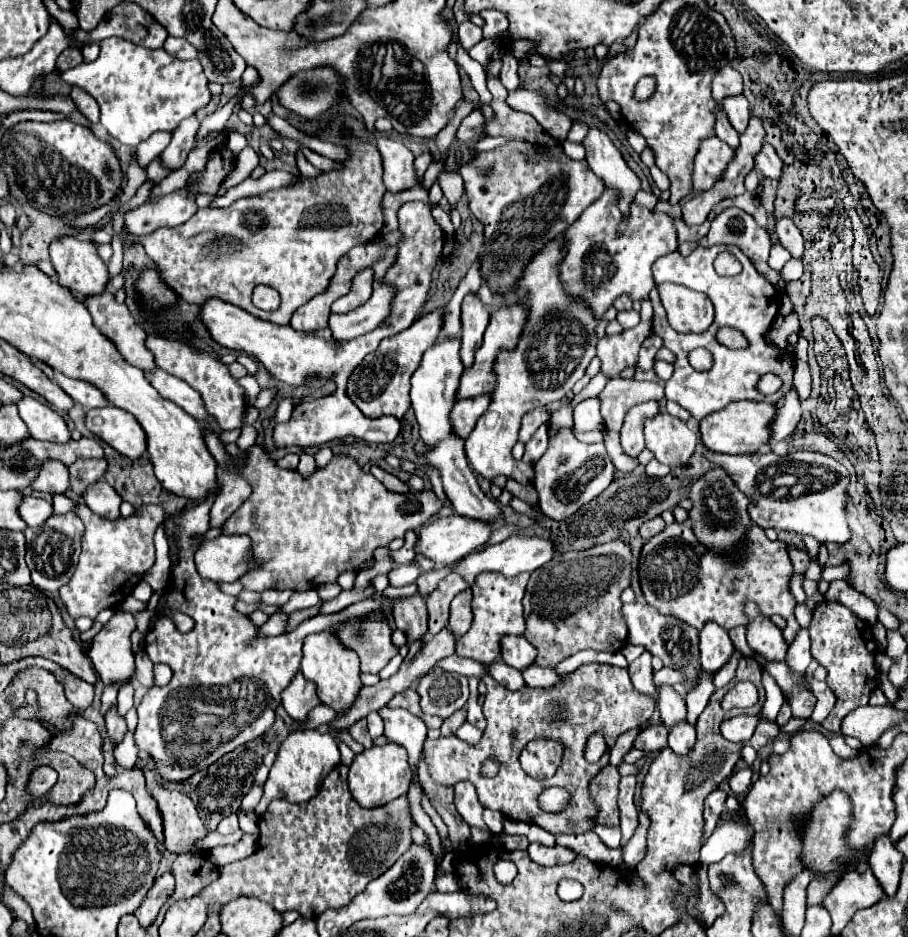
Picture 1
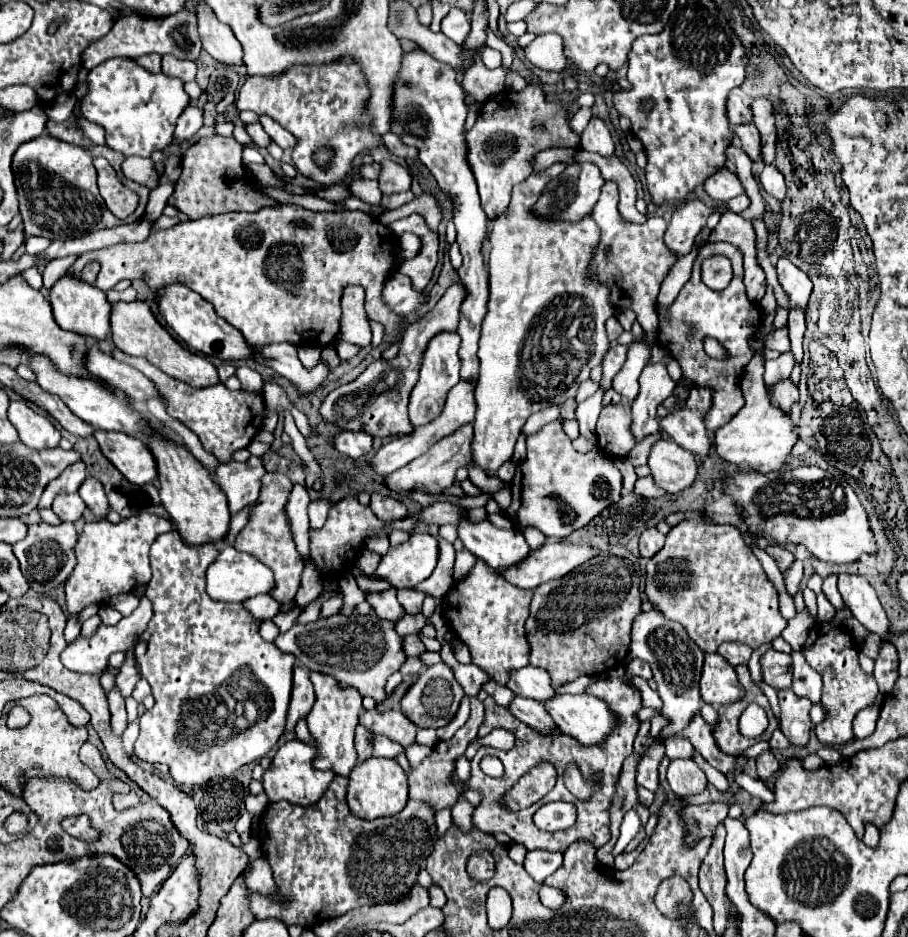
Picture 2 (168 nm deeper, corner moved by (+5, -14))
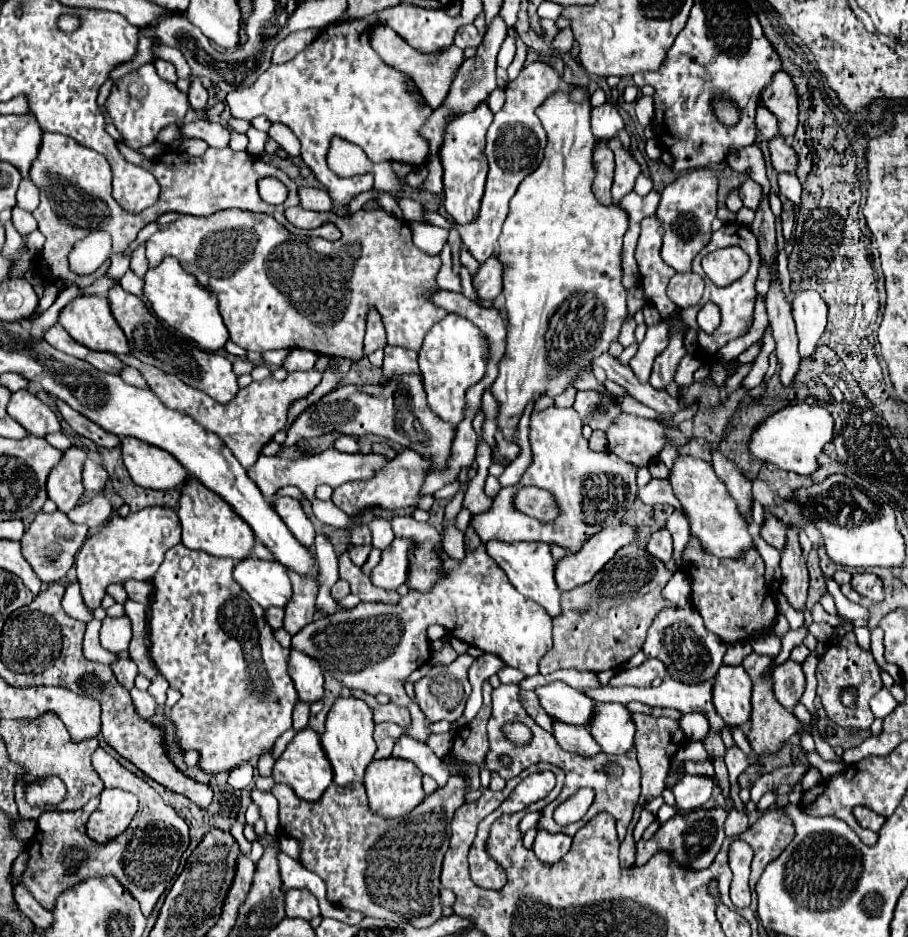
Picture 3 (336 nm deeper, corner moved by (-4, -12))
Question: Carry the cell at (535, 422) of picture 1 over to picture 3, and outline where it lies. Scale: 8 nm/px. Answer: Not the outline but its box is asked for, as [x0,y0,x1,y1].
[555,386,577,408]

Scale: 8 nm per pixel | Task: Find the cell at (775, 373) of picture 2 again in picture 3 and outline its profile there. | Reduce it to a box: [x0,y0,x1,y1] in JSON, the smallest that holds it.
[791,290,827,358]

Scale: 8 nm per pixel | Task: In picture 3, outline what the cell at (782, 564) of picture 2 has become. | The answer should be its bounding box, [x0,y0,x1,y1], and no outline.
[761,518,787,552]

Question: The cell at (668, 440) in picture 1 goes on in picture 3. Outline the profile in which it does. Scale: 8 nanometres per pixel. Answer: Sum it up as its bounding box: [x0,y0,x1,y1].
[669,454,753,558]

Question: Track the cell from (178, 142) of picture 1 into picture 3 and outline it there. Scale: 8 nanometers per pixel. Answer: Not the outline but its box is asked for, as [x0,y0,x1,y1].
[189,76,207,112]

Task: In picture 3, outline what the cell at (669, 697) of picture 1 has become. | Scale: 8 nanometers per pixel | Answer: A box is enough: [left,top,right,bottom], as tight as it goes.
[685,760,713,774]

